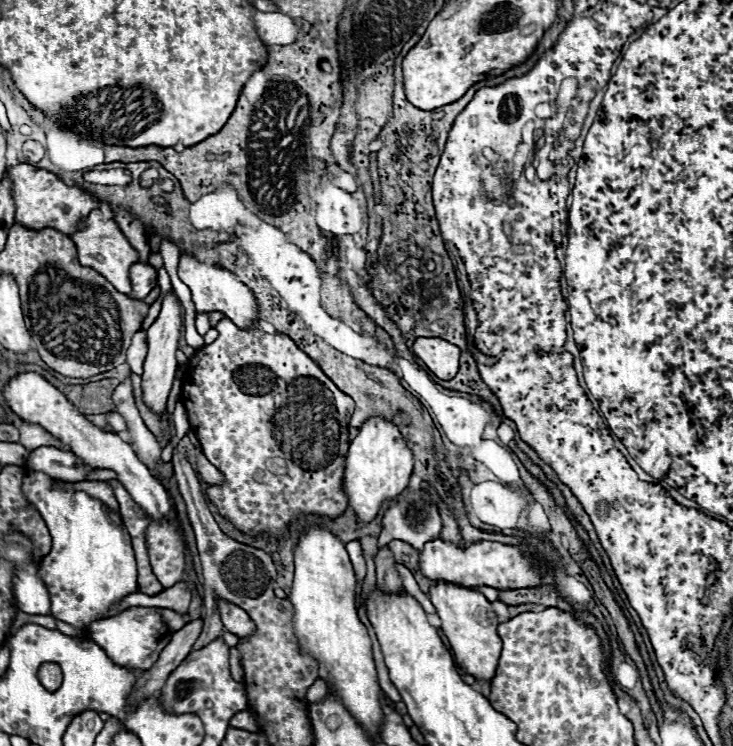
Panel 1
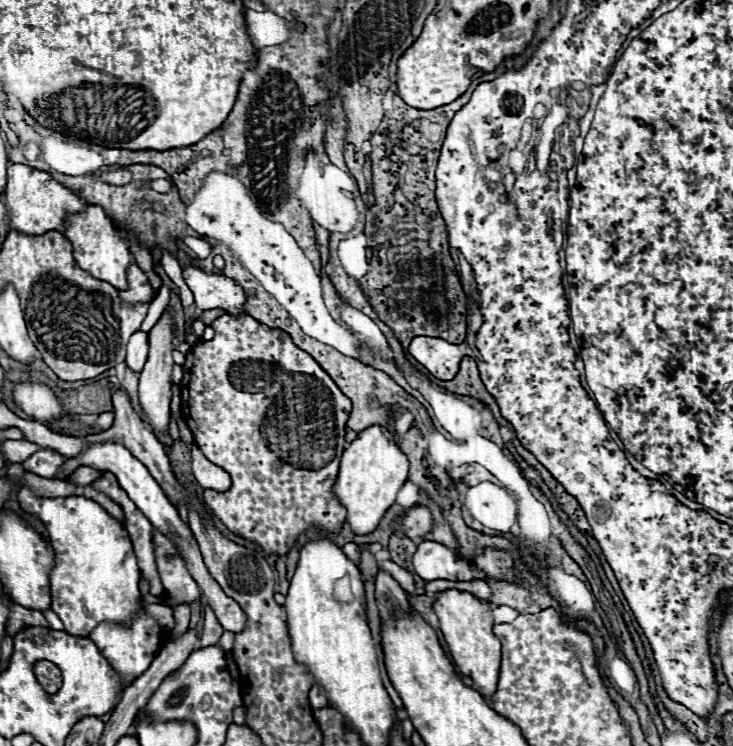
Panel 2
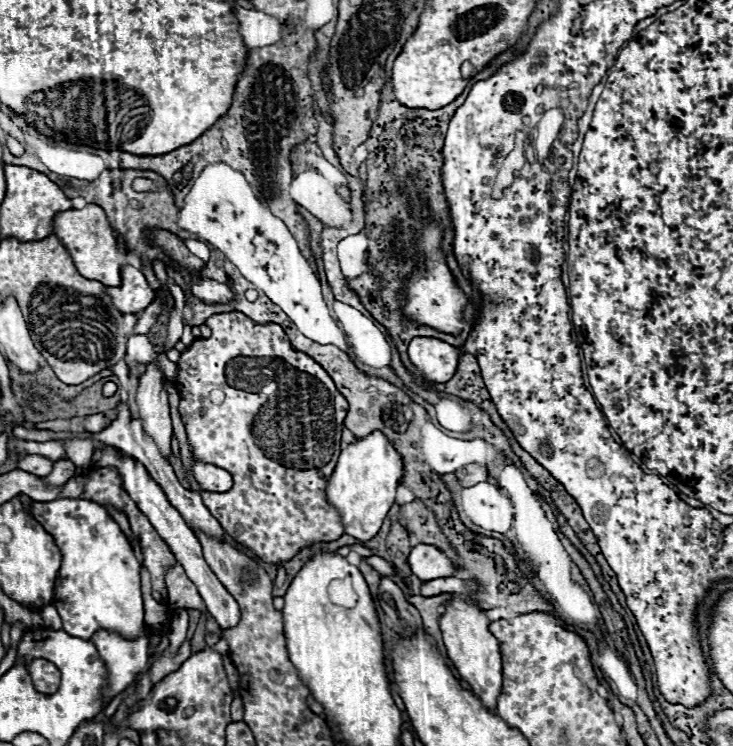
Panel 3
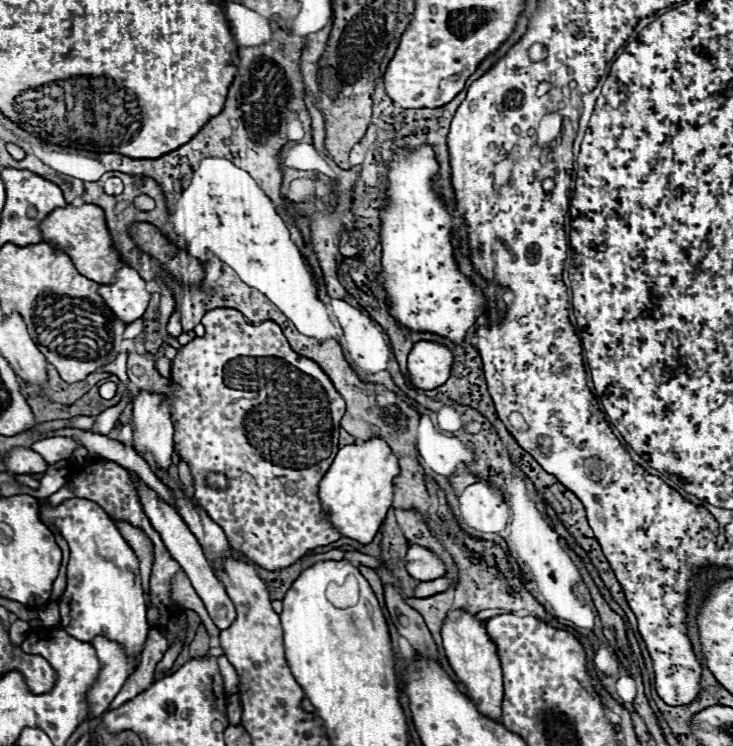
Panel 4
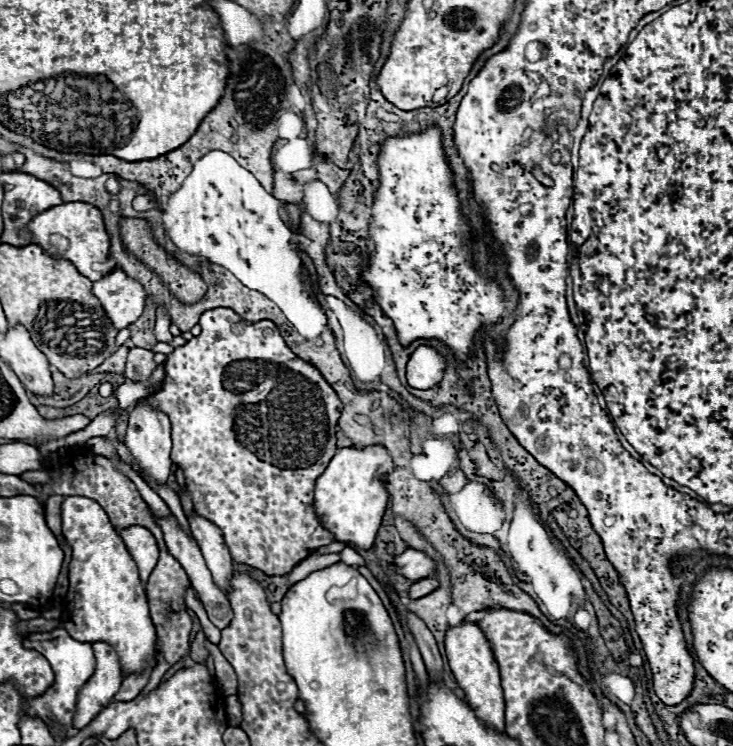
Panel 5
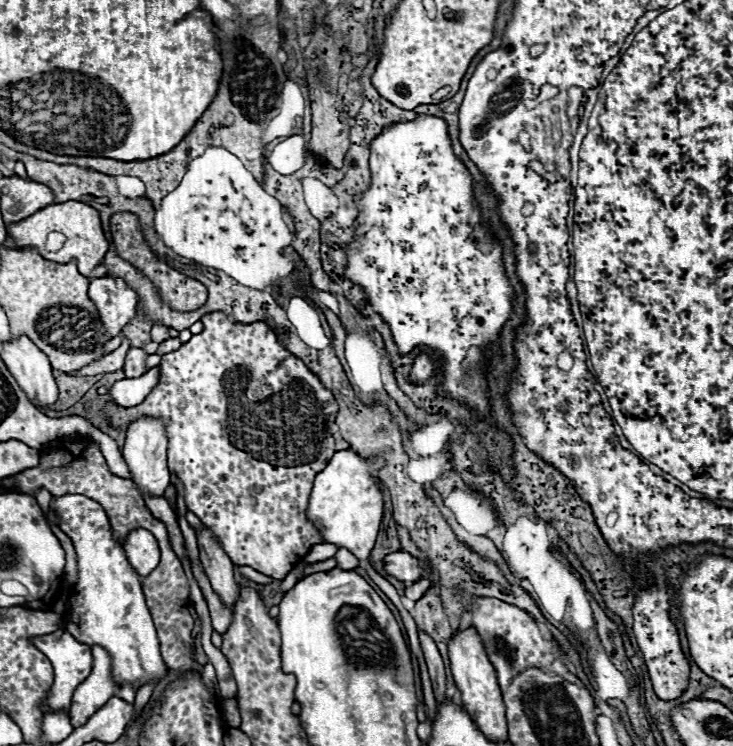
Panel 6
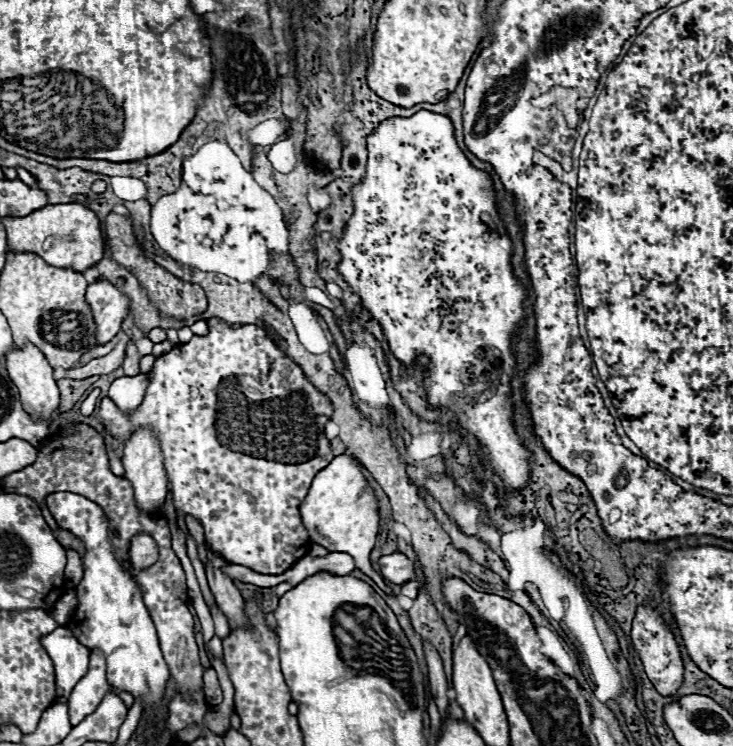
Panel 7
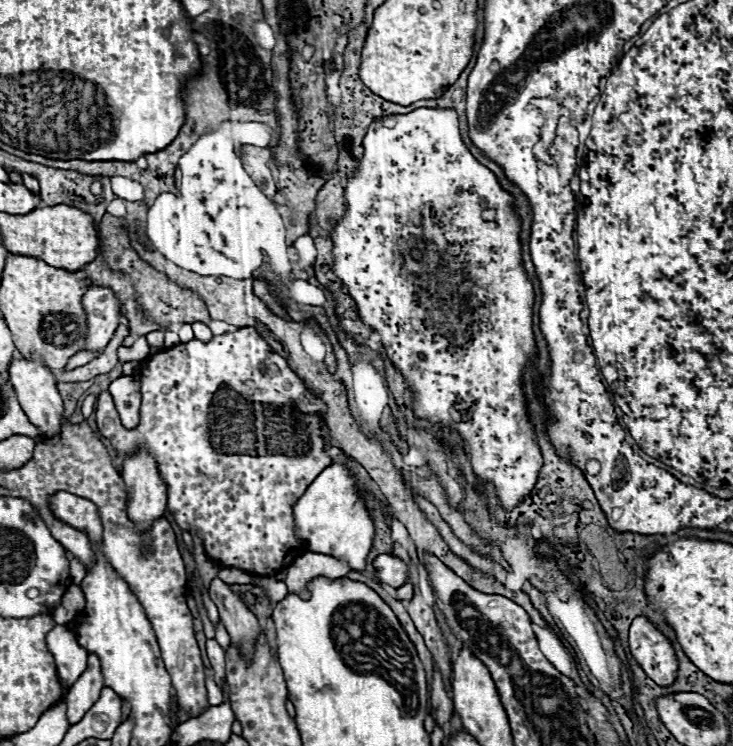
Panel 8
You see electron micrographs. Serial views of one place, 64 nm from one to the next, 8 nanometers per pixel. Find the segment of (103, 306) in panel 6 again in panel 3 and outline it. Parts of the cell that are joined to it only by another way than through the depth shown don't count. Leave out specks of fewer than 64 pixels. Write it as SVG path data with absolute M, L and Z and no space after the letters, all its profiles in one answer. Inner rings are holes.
M128 264L122 268L122 284L108 286L106 294L122 314L138 314L154 300L154 290L148 286L144 274Z

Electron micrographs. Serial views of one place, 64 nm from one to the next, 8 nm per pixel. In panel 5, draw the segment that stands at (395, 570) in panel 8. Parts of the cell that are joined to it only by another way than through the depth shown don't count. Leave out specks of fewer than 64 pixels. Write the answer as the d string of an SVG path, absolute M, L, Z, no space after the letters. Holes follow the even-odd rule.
M404 550L394 558L394 570L408 580L422 580L434 574L436 562L418 550Z

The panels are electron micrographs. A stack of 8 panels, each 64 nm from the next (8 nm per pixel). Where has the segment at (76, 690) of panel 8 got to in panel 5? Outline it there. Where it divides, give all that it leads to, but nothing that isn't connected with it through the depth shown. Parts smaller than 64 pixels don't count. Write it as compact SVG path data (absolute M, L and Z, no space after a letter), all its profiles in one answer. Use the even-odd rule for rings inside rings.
M104 642L92 644L94 656L96 656L96 670L90 676L90 680L80 688L78 700L76 700L76 712L74 712L74 728L84 728L104 704L110 704L114 694L118 692L122 684L122 672L116 652L108 648Z

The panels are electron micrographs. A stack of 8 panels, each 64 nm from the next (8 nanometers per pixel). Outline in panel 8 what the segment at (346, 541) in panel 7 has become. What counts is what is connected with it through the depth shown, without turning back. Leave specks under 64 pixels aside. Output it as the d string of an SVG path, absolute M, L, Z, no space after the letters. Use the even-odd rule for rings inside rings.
M332 464L322 470L294 504L296 536L308 552L328 554L344 560L352 570L364 570L366 556L374 538L374 524L358 494L356 478L346 466Z

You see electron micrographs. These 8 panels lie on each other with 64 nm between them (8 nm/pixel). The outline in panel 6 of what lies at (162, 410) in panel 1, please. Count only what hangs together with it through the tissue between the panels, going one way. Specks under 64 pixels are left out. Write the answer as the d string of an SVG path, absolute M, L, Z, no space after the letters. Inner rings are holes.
M142 418L128 426L126 444L122 448L122 454L124 454L124 460L132 474L132 480L136 482L142 496L144 494L164 496L164 490L170 484L170 472L166 466L166 448L168 448L168 438L166 438L166 432L164 432L164 426L160 420Z

